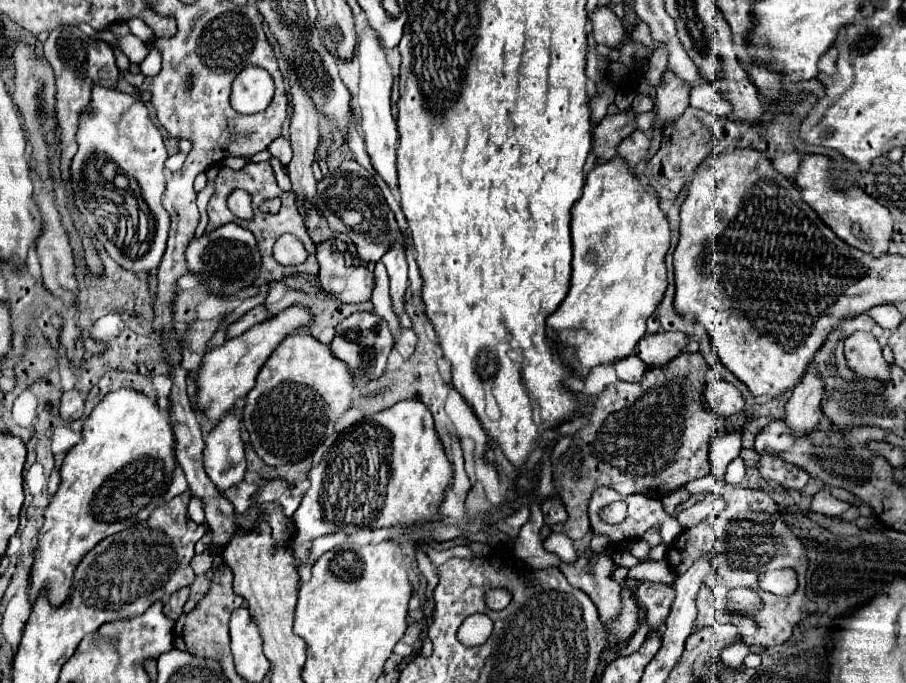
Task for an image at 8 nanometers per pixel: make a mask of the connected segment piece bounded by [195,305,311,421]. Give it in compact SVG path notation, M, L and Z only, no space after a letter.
M293 305L285 311L281 311L279 315L251 327L249 331L245 331L239 337L227 339L221 347L213 347L211 351L207 351L199 363L199 371L197 371L197 411L201 411L207 419L219 421L233 405L239 397L245 397L247 391L253 389L255 385L255 377L259 373L259 369L263 367L263 363L267 361L267 357L271 355L271 351L295 329L307 325L311 321L311 311L307 307L301 305Z

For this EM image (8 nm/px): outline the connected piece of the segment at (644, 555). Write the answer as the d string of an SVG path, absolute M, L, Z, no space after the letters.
M639 539L639 541L635 541L633 545L631 545L631 551L629 551L633 557L637 557L637 561L639 563L645 563L645 561L651 561L649 559L649 553L651 553L651 545L647 543L647 541L643 541L643 539Z

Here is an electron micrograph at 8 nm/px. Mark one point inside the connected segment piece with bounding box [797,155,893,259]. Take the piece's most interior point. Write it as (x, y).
(855, 216)

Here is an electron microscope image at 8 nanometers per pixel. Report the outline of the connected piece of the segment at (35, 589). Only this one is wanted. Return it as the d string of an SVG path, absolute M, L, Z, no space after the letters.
M119 389L107 395L85 419L83 439L69 449L61 465L61 485L45 509L45 523L37 535L29 603L33 605L39 593L47 591L47 599L53 607L63 605L71 591L75 567L81 563L83 555L87 555L101 539L145 521L159 505L163 505L163 495L171 483L173 469L175 435L169 423L169 409L157 407L149 397L133 389Z

